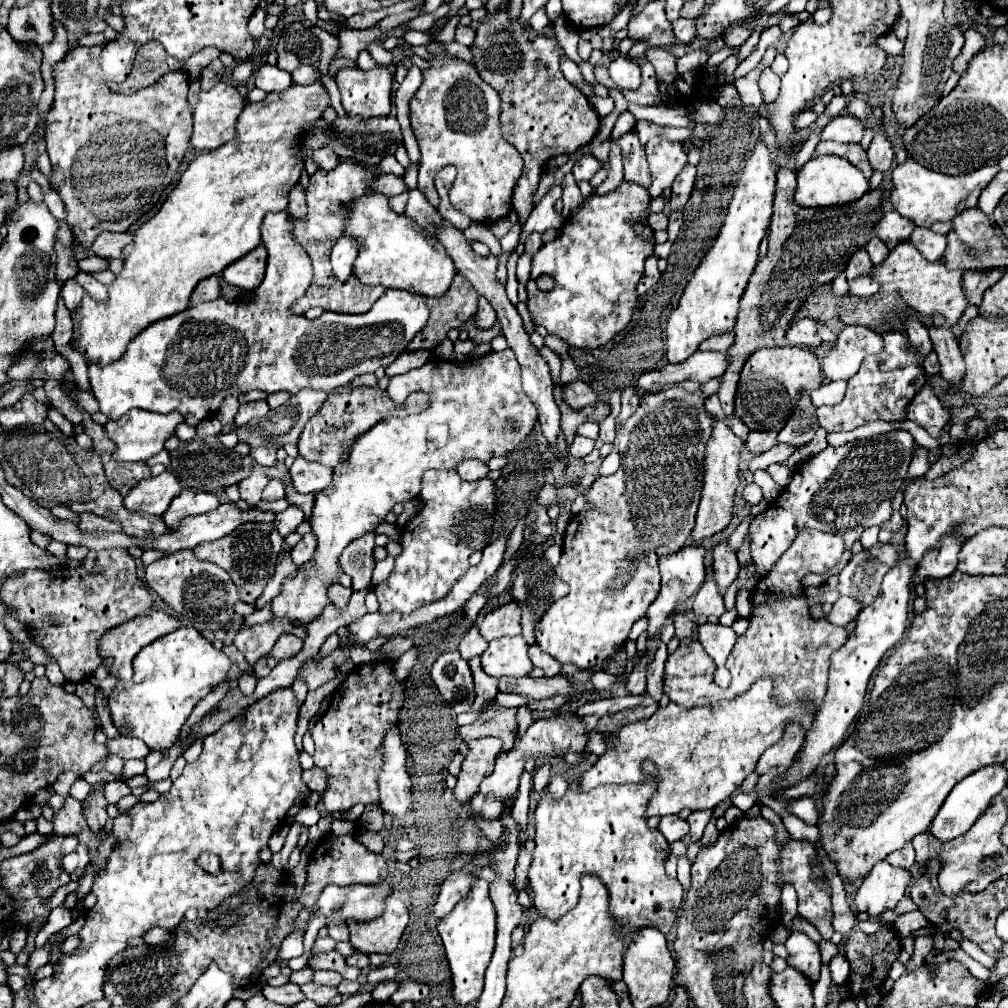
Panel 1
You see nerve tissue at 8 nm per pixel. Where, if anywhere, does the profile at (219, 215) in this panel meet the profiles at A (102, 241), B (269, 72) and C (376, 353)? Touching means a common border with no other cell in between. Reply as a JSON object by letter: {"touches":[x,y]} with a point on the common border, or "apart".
{"A":{"touches":[127,246]},"B":{"touches":[282,90]},"C":{"touches":[134,337]}}

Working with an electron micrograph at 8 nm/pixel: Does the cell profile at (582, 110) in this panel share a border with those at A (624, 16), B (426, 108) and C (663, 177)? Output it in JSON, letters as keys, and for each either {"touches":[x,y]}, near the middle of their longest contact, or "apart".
{"A":"apart","B":{"touches":[499,128]},"C":"apart"}

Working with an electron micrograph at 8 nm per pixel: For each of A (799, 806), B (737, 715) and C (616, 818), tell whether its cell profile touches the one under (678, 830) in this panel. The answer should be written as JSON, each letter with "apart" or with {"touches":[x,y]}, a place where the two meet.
{"A":"apart","B":{"touches":[669,814]},"C":{"touches":[663,835]}}

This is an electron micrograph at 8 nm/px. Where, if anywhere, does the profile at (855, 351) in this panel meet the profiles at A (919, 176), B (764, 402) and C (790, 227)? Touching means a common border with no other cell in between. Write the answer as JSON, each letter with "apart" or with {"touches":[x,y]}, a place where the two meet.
{"A":"apart","B":{"touches":[821,369]},"C":"apart"}

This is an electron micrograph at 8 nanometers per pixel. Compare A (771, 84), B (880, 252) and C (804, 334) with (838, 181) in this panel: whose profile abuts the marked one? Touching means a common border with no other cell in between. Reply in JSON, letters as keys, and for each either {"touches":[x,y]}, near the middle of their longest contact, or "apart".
{"A":"apart","B":"apart","C":"apart"}

